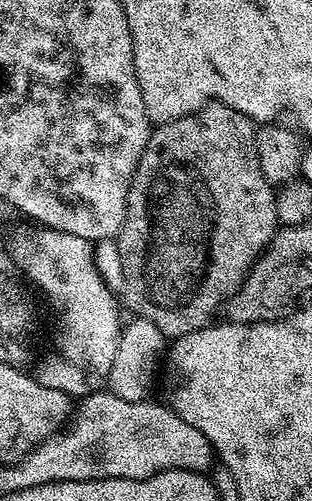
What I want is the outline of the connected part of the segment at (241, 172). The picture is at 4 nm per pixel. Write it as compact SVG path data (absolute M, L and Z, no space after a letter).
M209 102L205 104L204 107L199 108L196 112L190 113L189 116L183 116L177 120L171 120L165 124L153 127L152 136L146 142L146 150L142 150L142 158L138 162L138 166L134 170L132 181L130 182L128 205L126 206L126 214L124 215L124 225L120 228L120 235L115 237L114 245L116 244L117 250L120 251L120 276L124 279L124 300L128 303L129 310L133 312L131 315L141 320L154 322L154 326L158 326L158 330L162 330L162 334L165 338L185 336L194 330L206 328L209 324L213 323L213 321L217 319L216 311L218 311L219 308L221 311L221 309L227 305L228 301L240 291L241 286L244 285L244 279L248 276L248 271L256 265L256 259L264 253L264 249L268 247L268 243L270 243L276 236L278 231L278 221L276 218L276 192L274 191L274 185L266 178L266 174L262 174L262 162L258 162L258 146L256 145L257 135L257 125L249 120L247 116L244 116L238 110L234 110L225 104Z

